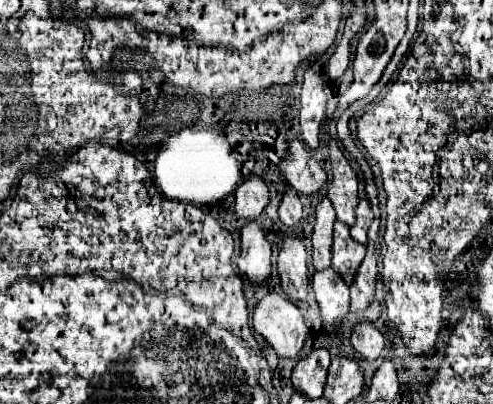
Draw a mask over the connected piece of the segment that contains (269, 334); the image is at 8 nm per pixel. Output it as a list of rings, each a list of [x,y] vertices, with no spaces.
[[[267,294],[257,304],[253,328],[269,342],[279,358],[299,358],[309,332],[301,310],[281,294]]]

